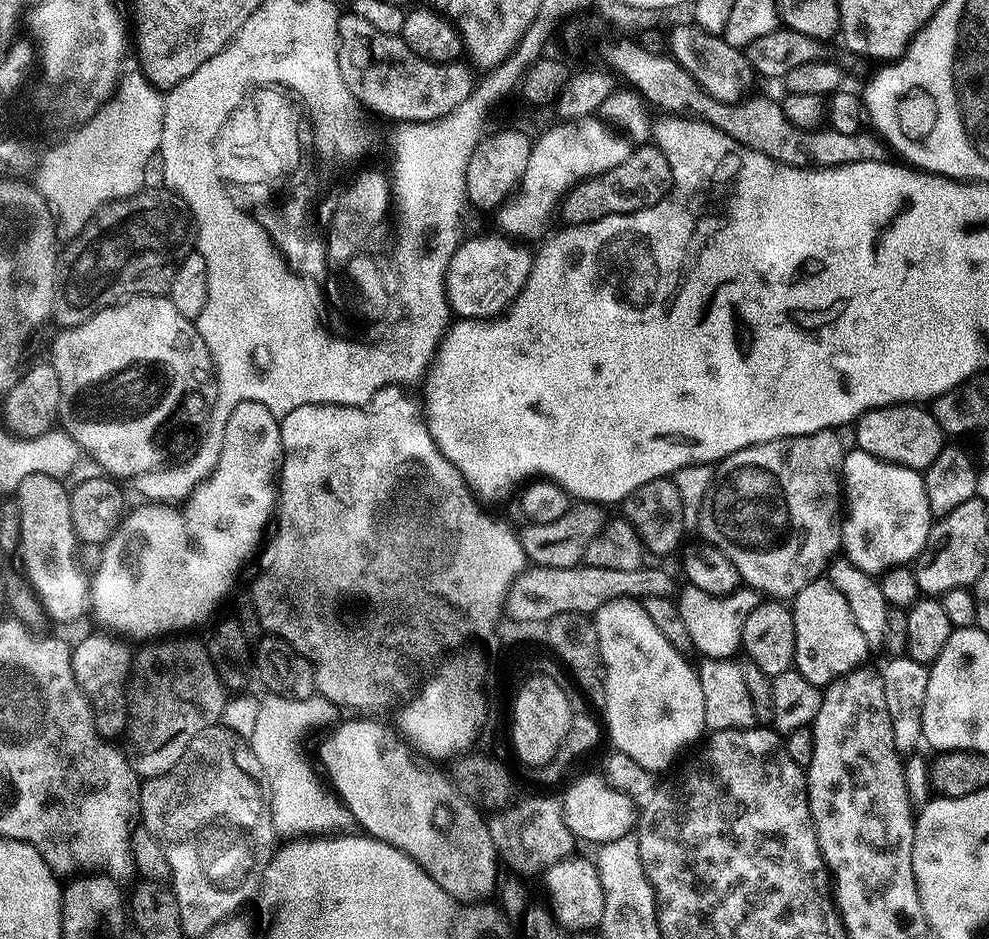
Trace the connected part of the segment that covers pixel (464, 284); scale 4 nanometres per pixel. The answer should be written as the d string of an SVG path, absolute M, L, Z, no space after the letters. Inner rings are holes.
M507 235L500 236L472 236L465 239L458 246L454 258L450 260L448 267L448 302L453 313L465 320L495 321L503 317L512 307L512 304L519 298L519 294L526 286L532 270L534 252L527 243L517 242Z

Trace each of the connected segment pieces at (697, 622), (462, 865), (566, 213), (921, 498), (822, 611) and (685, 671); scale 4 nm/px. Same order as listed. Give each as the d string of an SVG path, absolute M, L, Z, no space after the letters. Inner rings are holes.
M691 586L681 587L678 593L680 617L688 631L691 647L696 647L701 657L709 656L723 660L735 657L735 652L741 651L742 626L746 626L746 618L750 618L752 611L761 602L761 593L747 586L735 588L725 596L706 594L706 590L698 590Z
M352 718L345 724L337 723L320 744L320 764L332 783L331 791L348 808L355 823L375 840L386 842L402 850L446 894L456 902L480 902L491 897L496 890L498 857L496 847L490 838L488 821L481 809L473 804L447 775L431 768L413 749L407 739L395 736L376 718Z
M641 143L633 147L630 158L626 158L626 162L618 162L614 170L589 176L565 193L558 204L558 216L568 226L589 224L607 216L625 216L631 212L653 208L668 195L671 186L670 162L666 162L666 154L662 154L655 143Z
M861 450L849 451L842 469L842 500L846 505L840 525L842 552L847 560L858 566L858 570L879 574L889 568L911 565L926 546L934 517L926 498L924 477L919 471L888 463Z
M821 578L806 586L790 604L794 618L795 671L806 678L806 682L817 686L835 683L840 676L855 671L865 663L870 646L862 638L862 630L854 623L846 598L827 579Z
M618 599L610 600L597 609L594 613L594 623L596 625L596 633L598 634L598 642L602 650L602 662L604 663L604 685L606 686L606 698L602 705L604 711L603 719L606 721L606 736L612 739L611 747L615 751L626 754L630 758L634 758L634 762L638 762L638 766L645 771L653 774L661 774L680 756L683 748L688 748L700 735L705 735L704 715L706 714L706 706L702 706L702 686L698 686L698 678L696 677L695 667L684 661L685 653L681 649L676 648L665 638L662 630L658 630L658 626L654 626L654 622L650 622L650 614L646 614L643 603L637 602L635 599Z

